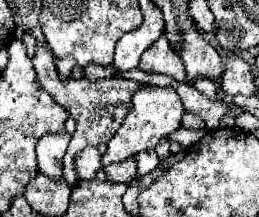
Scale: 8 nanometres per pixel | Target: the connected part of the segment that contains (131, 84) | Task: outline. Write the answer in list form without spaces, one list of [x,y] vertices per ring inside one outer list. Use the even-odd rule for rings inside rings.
[[[38,45],[36,57],[34,61],[34,69],[38,73],[38,81],[42,83],[42,87],[54,97],[54,101],[58,101],[58,105],[62,105],[66,109],[66,113],[76,121],[76,131],[72,135],[70,147],[64,155],[64,177],[70,185],[76,185],[76,171],[74,171],[74,155],[78,151],[82,151],[88,145],[100,145],[100,143],[108,143],[114,133],[120,129],[122,119],[126,115],[126,111],[130,109],[130,95],[140,87],[138,81],[130,81],[130,79],[98,79],[98,81],[86,81],[86,79],[72,79],[72,85],[66,85],[58,79],[58,71],[54,65],[54,57],[50,53],[50,49],[46,45]]]

